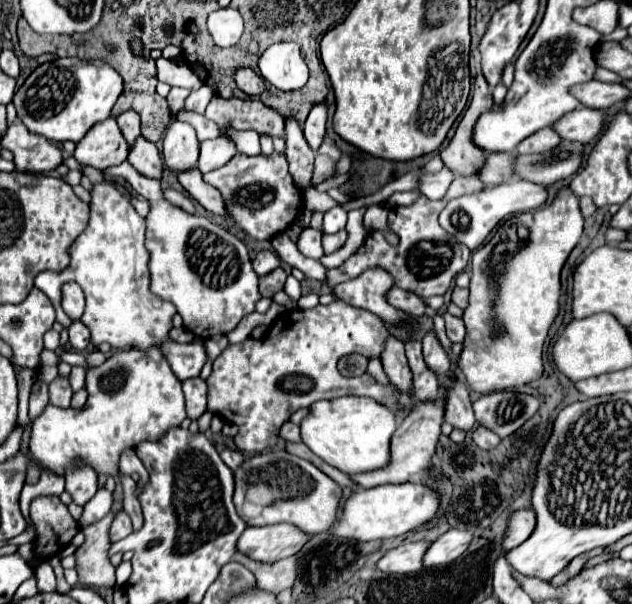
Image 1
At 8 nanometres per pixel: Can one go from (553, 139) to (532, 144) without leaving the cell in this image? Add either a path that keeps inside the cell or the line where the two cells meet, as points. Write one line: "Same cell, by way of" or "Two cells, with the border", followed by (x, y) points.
Same cell, by way of (542, 140)

